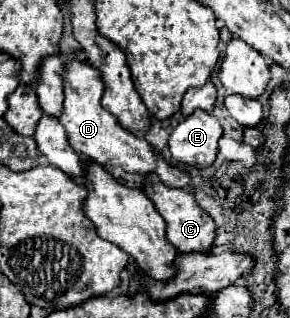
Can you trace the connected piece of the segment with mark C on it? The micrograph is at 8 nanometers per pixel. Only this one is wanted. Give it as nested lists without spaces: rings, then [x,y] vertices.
[[[144,185],[144,193],[152,199],[158,213],[166,219],[166,235],[168,241],[180,251],[180,253],[192,253],[192,251],[210,251],[210,245],[214,241],[214,219],[196,203],[194,193],[186,189],[172,189],[168,185],[160,185],[160,191],[154,191],[152,185]]]

